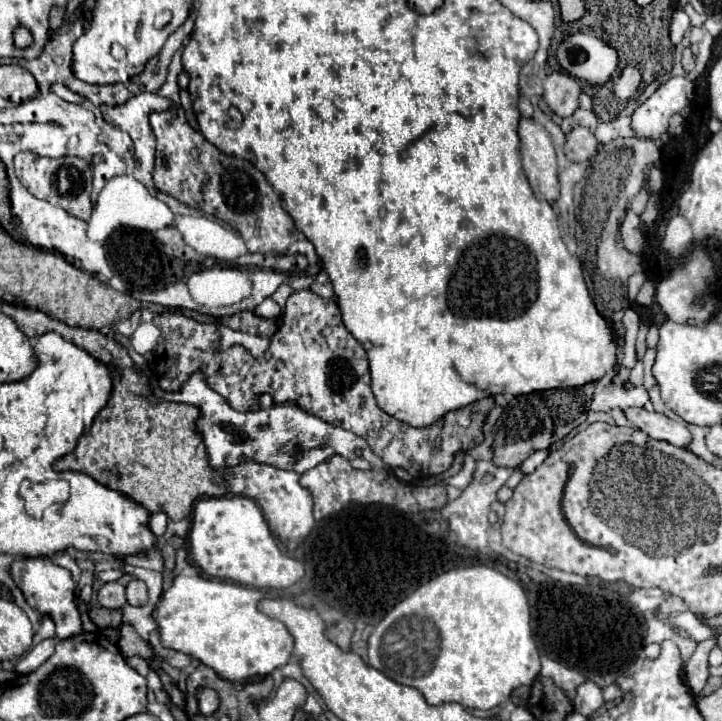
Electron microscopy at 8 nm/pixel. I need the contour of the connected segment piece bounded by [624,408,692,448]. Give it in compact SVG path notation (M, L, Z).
M626 408L624 412L636 428L646 432L654 440L664 440L678 448L688 448L692 442L692 434L688 432L686 424L676 422L664 414L648 412L644 408Z

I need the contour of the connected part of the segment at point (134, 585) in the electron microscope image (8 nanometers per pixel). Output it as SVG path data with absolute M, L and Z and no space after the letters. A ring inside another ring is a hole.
M134 578L128 586L126 586L126 598L132 606L144 606L148 602L148 588L142 580Z

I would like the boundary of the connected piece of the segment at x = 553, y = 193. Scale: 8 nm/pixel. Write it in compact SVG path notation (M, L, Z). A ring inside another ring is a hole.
M520 118L518 124L520 136L520 154L526 178L540 200L554 202L560 196L558 172L556 172L556 154L550 140L550 134L544 126L532 118Z

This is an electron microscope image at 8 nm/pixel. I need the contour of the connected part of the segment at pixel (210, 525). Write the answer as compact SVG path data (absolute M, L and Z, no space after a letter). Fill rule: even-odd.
M202 498L192 512L192 528L188 532L188 552L203 575L232 580L252 588L284 590L304 576L304 564L284 554L276 544L262 510L252 498Z

